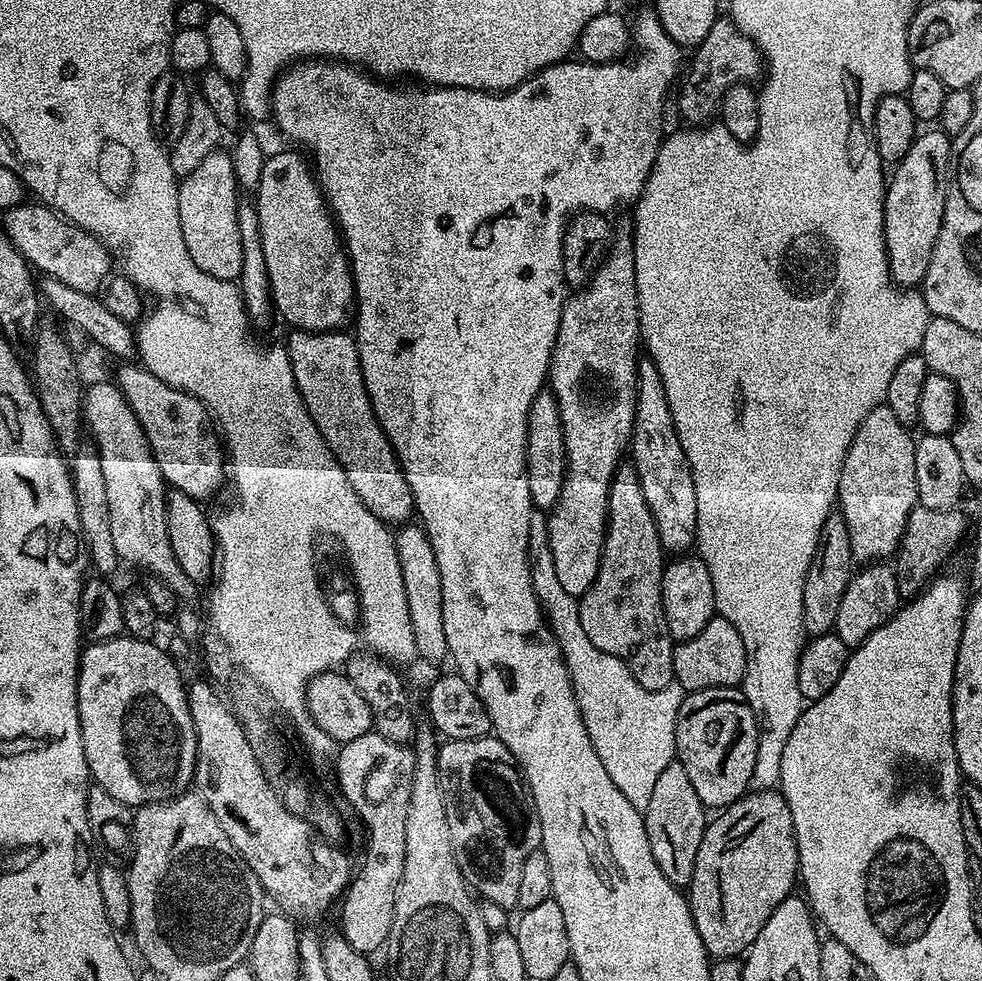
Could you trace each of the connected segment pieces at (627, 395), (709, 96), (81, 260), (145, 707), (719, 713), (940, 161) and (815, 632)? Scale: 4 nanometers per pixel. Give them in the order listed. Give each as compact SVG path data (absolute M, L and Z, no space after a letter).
M624 234L621 240L619 237L613 243L605 255L604 263L589 280L588 287L579 289L565 299L556 345L552 351L552 365L548 368L547 383L552 395L556 397L556 408L560 411L566 461L560 497L547 513L550 554L554 558L558 583L565 588L566 594L577 598L590 590L604 553L604 533L608 531L608 495L616 470L632 443L636 413L636 375L641 359L640 307L636 301L632 238L631 235Z
M717 18L710 32L700 44L696 45L691 54L693 54L692 65L689 66L688 73L687 68L683 73L679 88L681 87L680 112L688 119L685 121L692 126L707 125L711 121L708 119L717 115L720 101L728 88L735 84L755 82L756 79L759 81L766 72L764 53L756 47L750 37L743 36L728 18Z
M39 202L19 204L7 209L3 216L3 235L14 242L18 254L22 254L22 258L26 258L37 273L44 272L40 274L58 282L66 282L66 286L74 286L74 290L99 293L100 283L110 272L110 253L95 236Z
M127 634L118 635L112 640L97 640L89 643L80 653L80 673L76 679L82 750L86 754L91 779L98 786L102 786L102 790L106 790L106 794L114 794L114 798L118 798L118 802L128 805L133 810L152 806L157 802L167 802L189 791L196 778L196 731L194 730L194 718L190 718L186 680L180 677L179 666L181 665L171 658L163 647L159 648L158 645L159 643L151 640L136 640Z
M739 687L707 688L685 695L676 719L676 754L705 809L729 808L749 791L759 741L756 715Z
M942 130L921 131L906 158L891 169L884 189L884 241L888 269L900 286L916 286L923 281L942 230L946 210L946 181L954 156L953 141Z
M833 514L826 518L820 531L820 547L816 549L810 562L810 570L806 574L806 582L802 590L802 622L804 631L809 637L821 636L833 631L836 626L838 606L842 602L842 594L846 594L848 583L854 575L854 561L850 550L850 530L846 530L844 517Z

